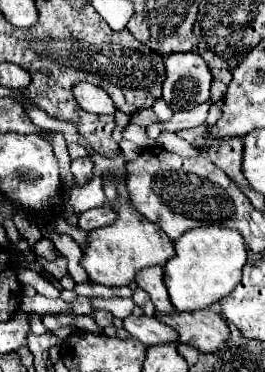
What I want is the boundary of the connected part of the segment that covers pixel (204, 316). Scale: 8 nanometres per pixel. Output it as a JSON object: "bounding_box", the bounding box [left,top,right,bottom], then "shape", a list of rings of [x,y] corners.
{"bounding_box":[157,308,229,354],"shape":[[[213,308],[207,310],[193,310],[183,314],[171,314],[171,316],[157,316],[167,326],[175,328],[179,332],[179,342],[189,344],[203,354],[221,354],[227,350],[229,340],[229,328],[223,322],[221,314]]]}

